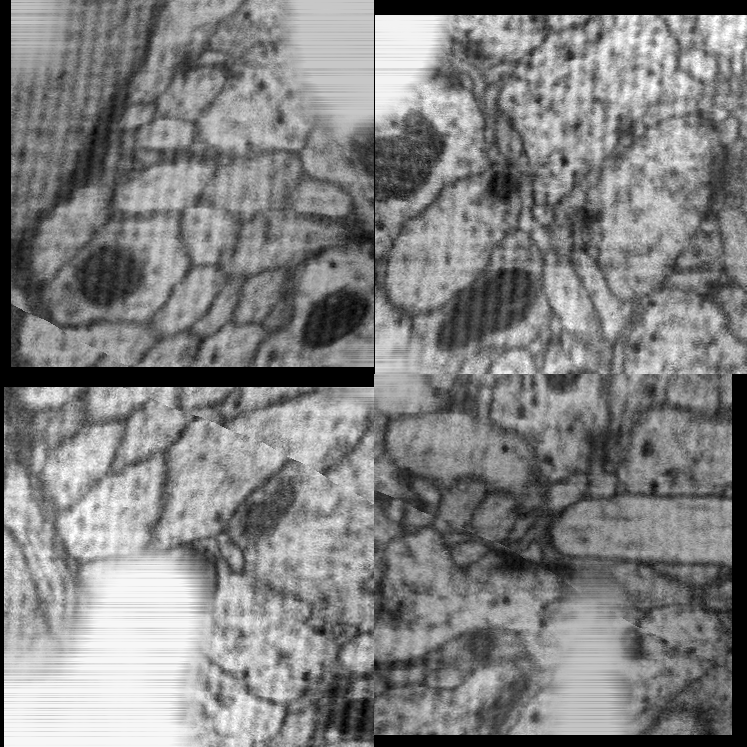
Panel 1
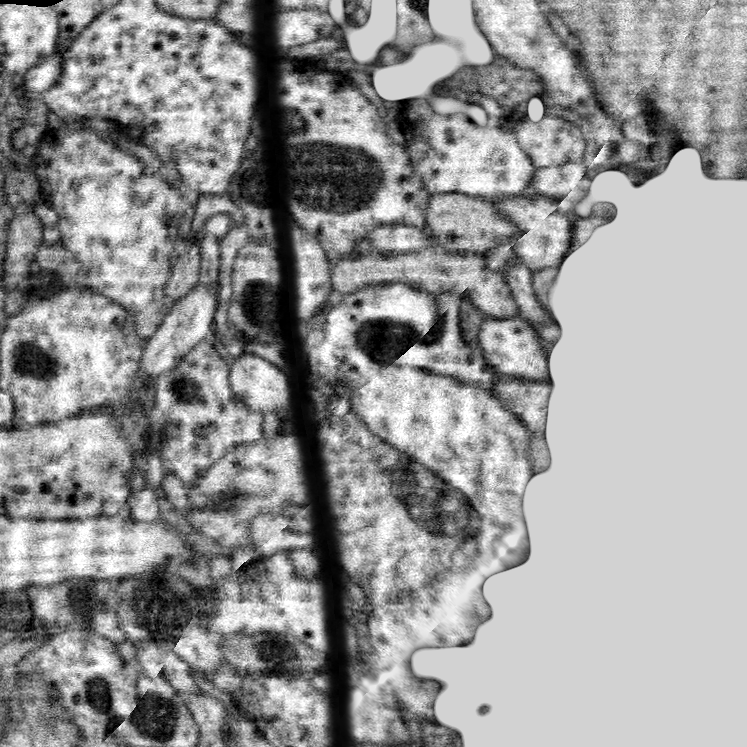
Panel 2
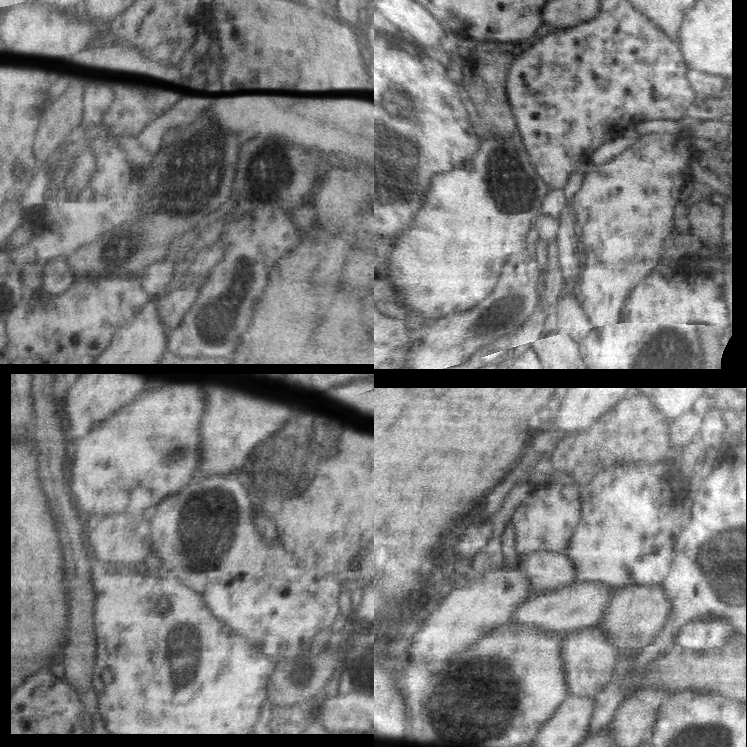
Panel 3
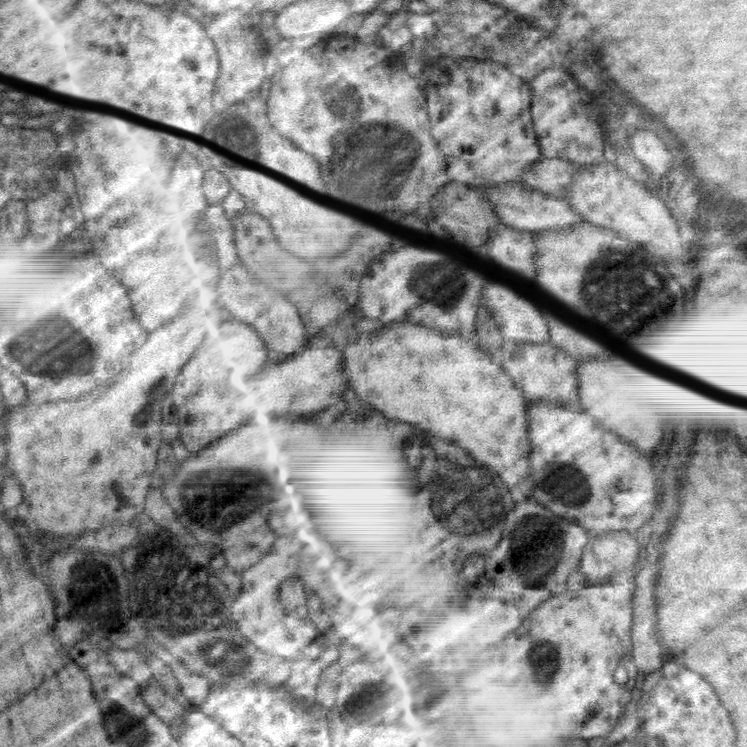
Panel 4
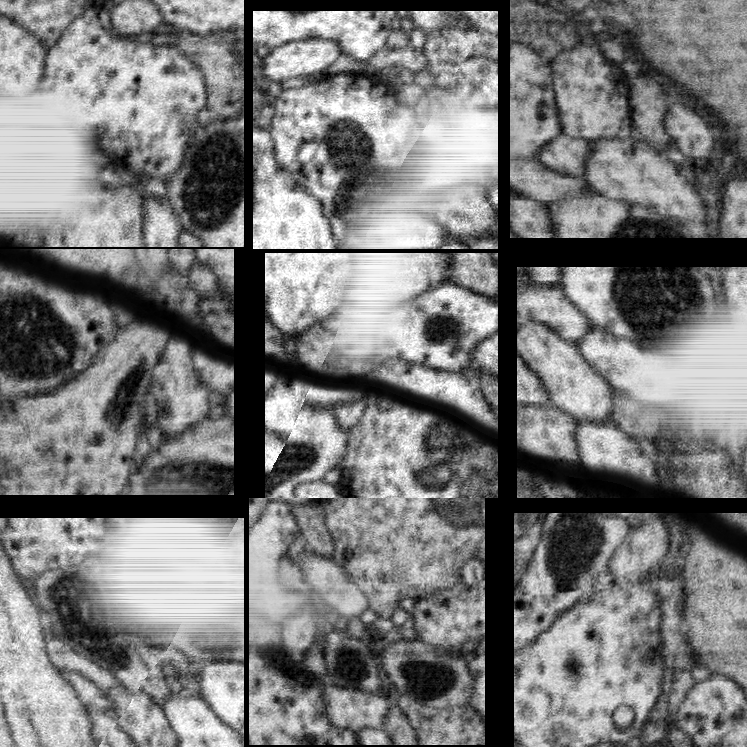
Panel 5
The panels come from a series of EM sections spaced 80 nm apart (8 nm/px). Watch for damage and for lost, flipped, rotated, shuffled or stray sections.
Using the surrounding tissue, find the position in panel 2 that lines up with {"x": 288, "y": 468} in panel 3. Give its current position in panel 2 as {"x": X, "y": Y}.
{"x": 436, "y": 514}

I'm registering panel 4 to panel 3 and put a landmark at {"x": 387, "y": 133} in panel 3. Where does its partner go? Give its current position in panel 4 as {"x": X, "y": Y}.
{"x": 350, "y": 128}

